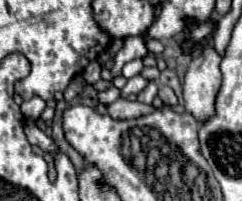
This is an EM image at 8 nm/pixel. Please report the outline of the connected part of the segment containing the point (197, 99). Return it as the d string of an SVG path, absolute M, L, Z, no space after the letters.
M210 42L204 46L202 54L190 62L184 76L184 106L186 112L190 112L198 122L214 114L214 98L218 94L220 82L220 54Z

